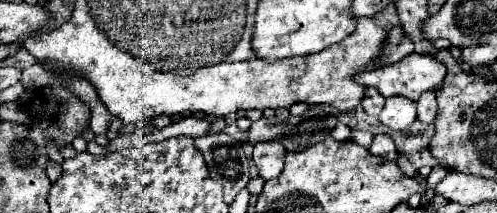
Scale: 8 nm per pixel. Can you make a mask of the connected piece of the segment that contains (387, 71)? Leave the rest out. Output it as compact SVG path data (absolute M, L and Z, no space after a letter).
M411 53L397 63L357 73L353 79L359 85L375 87L383 97L403 95L417 101L427 89L437 89L443 83L445 65L429 55Z

